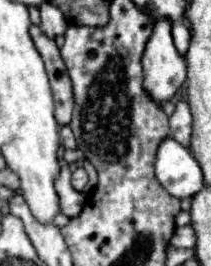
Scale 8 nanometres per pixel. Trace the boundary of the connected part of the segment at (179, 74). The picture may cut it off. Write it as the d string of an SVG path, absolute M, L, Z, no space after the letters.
M159 16L153 22L153 32L143 54L143 72L145 88L159 104L171 100L185 82L187 64L173 44L173 22L165 16Z

